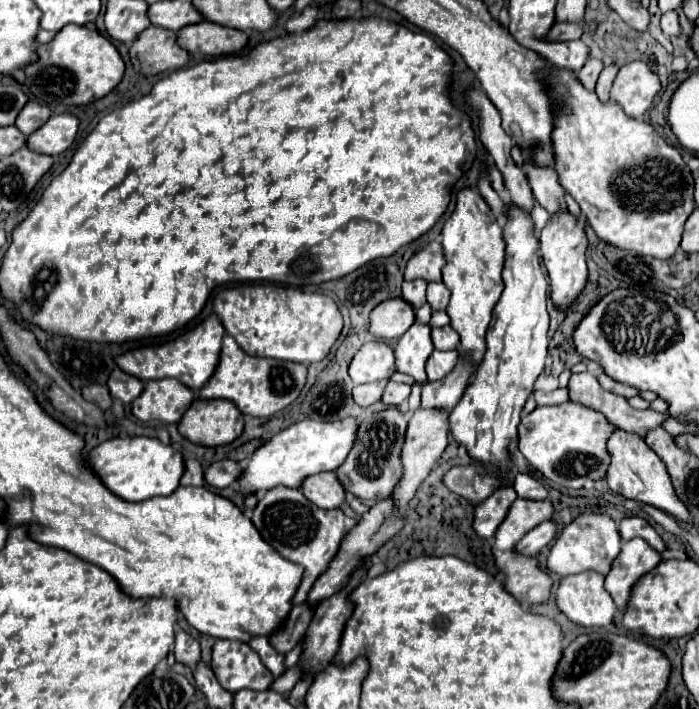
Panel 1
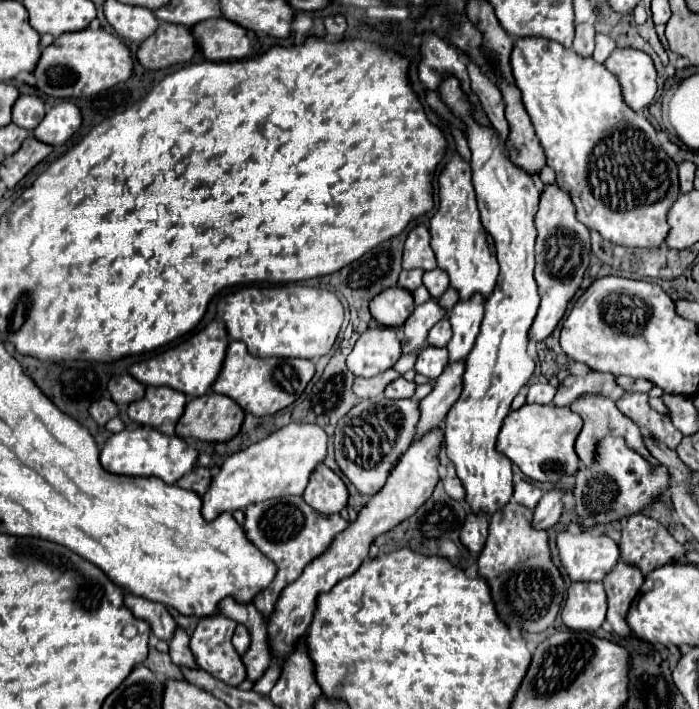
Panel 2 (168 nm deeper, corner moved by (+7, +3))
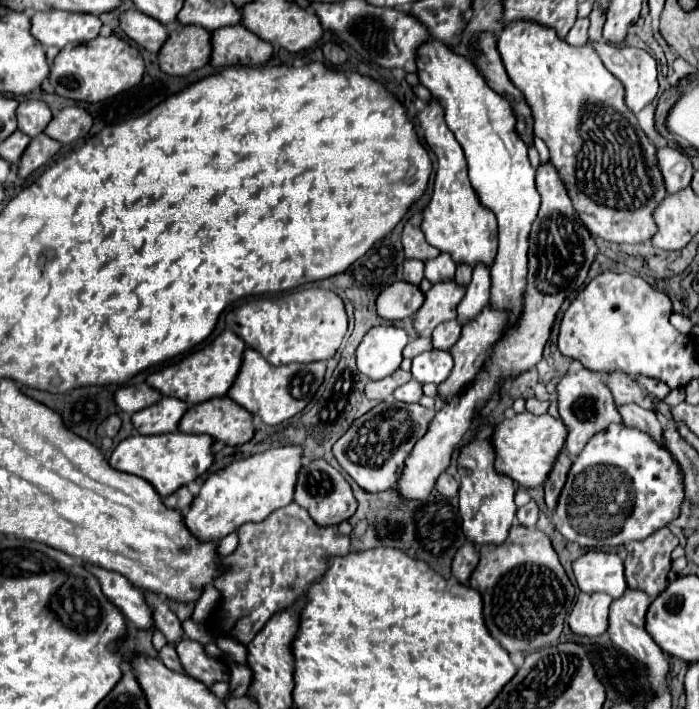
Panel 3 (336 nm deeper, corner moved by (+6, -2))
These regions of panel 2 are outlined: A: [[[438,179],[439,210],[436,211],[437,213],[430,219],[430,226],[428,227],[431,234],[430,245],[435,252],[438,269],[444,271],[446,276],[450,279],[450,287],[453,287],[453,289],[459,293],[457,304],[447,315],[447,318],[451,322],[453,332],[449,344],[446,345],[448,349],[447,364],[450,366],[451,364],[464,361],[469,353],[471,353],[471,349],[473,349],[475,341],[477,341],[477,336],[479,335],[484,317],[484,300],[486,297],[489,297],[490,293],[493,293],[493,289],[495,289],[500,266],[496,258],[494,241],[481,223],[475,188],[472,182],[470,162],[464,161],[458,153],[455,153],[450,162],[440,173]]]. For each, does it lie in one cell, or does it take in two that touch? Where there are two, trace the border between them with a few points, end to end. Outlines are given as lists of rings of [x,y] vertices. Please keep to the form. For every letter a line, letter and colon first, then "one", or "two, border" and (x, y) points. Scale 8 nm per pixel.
A: two, border (485, 298), (482, 295), (476, 294), (467, 300), (458, 301)

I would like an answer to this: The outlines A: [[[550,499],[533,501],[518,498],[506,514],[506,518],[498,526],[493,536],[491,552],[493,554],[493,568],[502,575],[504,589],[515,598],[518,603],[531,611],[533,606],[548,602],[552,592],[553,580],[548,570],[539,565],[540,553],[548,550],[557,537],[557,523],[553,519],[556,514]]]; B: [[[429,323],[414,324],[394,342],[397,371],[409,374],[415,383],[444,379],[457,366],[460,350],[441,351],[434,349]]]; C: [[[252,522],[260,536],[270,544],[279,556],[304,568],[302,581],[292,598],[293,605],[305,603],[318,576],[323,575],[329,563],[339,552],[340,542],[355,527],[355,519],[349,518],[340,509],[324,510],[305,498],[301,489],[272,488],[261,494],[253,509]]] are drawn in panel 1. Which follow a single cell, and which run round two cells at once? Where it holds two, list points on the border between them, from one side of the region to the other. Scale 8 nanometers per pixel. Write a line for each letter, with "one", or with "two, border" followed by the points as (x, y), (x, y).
A: two, border (552, 517), (535, 525), (516, 544), (516, 549), (521, 553), (539, 554)
B: two, border (434, 349), (425, 361), (424, 371), (427, 380)
C: one

